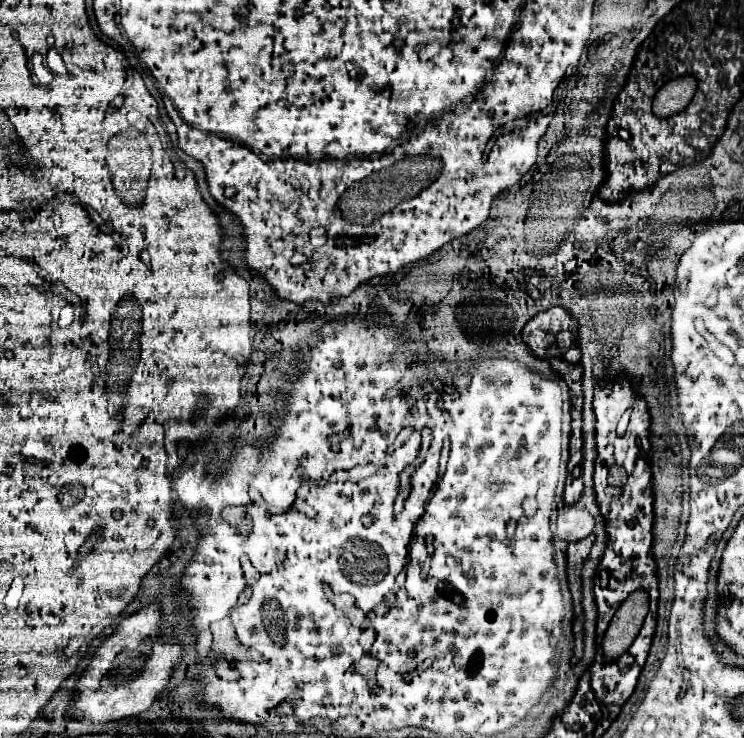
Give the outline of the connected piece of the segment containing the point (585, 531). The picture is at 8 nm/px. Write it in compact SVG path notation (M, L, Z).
M569 508L557 516L557 536L567 542L577 542L587 538L595 528L595 518L587 510Z

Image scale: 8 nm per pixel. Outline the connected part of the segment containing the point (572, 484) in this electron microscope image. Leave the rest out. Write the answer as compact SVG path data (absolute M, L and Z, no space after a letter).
M568 477L564 489L563 500L565 504L575 503L581 496L584 489L584 483L581 477L571 478Z

